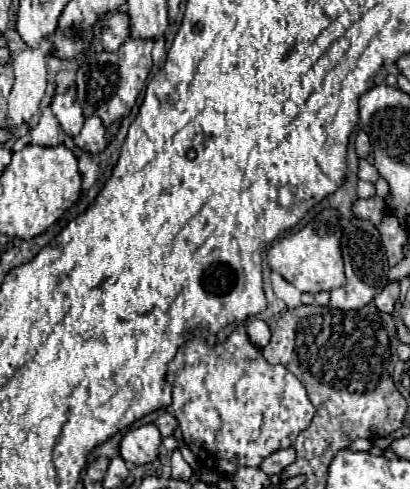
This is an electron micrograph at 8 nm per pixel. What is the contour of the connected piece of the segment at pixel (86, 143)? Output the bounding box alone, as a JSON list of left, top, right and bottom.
[73,116,107,154]

